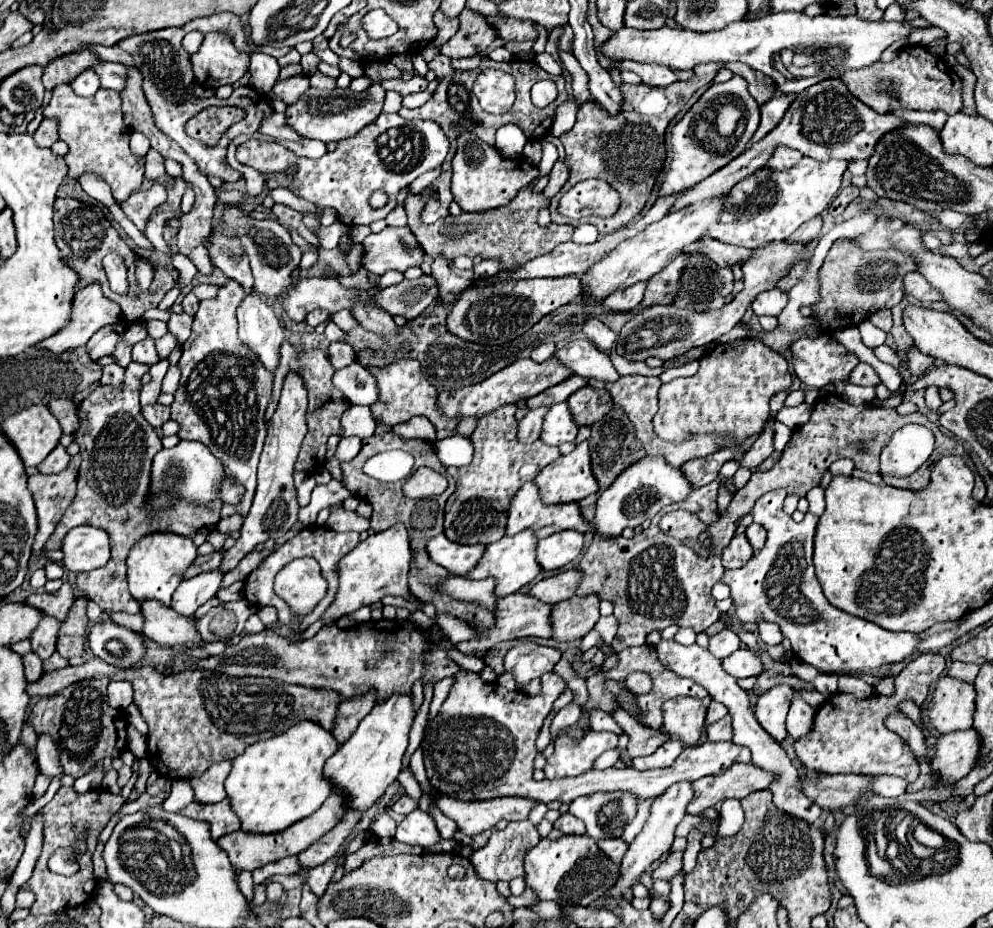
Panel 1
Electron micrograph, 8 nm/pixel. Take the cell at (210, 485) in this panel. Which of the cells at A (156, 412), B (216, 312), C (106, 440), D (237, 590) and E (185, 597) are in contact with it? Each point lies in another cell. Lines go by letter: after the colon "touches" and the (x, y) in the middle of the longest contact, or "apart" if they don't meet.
A: apart
B: touches (222, 469)
C: touches (171, 501)
D: apart
E: apart

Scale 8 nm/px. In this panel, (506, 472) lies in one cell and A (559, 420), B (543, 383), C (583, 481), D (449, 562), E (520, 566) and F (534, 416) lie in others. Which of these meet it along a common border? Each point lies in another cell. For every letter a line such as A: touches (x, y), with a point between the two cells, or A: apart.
A: touches (547, 444)
B: touches (497, 408)
C: touches (545, 466)
D: touches (462, 543)
E: touches (495, 541)
F: touches (520, 440)

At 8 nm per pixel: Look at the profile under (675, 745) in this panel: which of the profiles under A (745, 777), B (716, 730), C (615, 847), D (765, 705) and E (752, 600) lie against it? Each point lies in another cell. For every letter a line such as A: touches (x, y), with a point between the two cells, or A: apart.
A: apart
B: apart
C: apart
D: apart
E: apart

